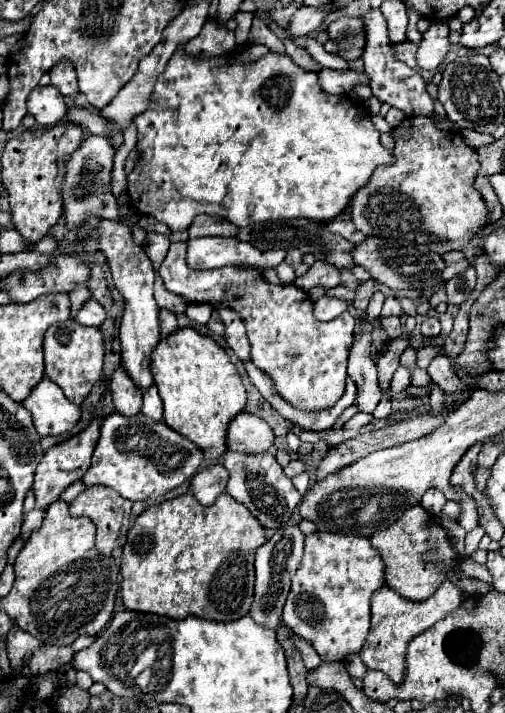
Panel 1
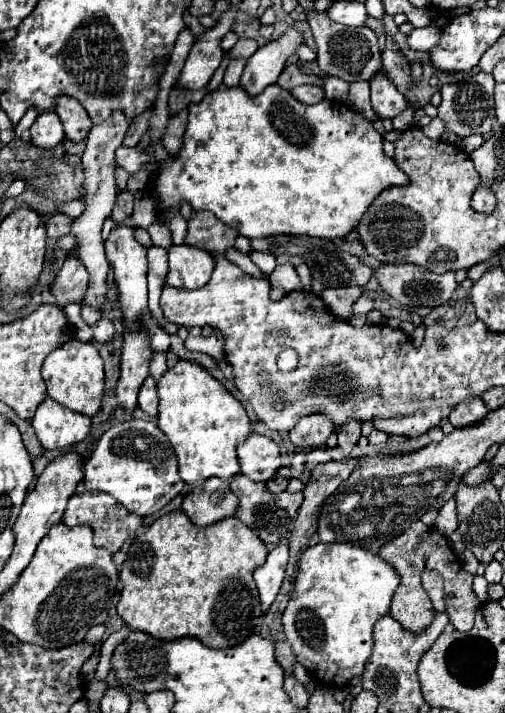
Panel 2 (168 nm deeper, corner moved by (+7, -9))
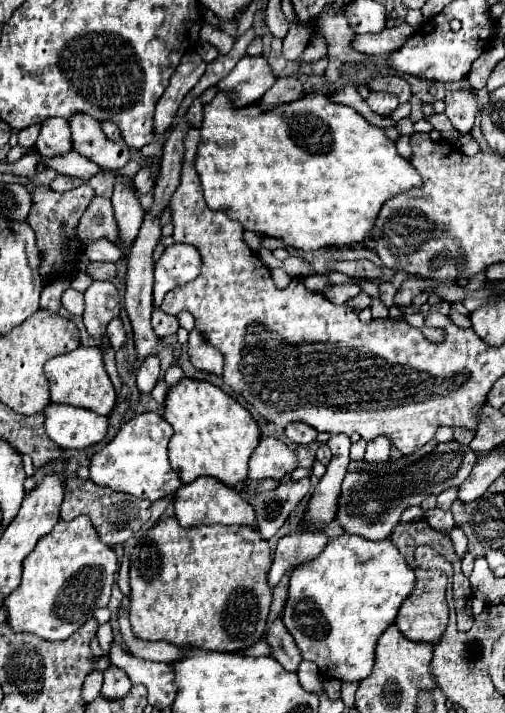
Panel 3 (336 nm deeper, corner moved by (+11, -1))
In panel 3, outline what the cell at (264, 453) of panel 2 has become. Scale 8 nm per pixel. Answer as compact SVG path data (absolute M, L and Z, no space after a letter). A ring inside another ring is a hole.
M263 437L249 459L249 479L277 479L297 469L297 455L283 441Z

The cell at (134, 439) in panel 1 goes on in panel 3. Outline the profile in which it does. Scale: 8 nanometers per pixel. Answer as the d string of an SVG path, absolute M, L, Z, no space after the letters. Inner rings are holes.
M143 413L127 421L115 439L107 443L91 459L91 479L97 485L109 487L113 491L129 493L149 501L157 501L181 487L181 479L171 469L167 459L167 443L173 437L173 427L157 413Z

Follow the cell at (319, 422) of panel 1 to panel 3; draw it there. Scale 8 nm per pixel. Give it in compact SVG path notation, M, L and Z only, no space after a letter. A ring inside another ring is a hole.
M289 423L285 427L285 435L287 435L287 439L291 439L293 443L299 443L299 445L309 445L317 439L317 431L305 423Z

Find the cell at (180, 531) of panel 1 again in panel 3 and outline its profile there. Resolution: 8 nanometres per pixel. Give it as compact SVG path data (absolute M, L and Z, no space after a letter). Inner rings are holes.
M175 517L159 521L135 547L131 557L131 605L129 617L133 633L143 641L167 641L177 647L205 651L241 651L263 639L271 605L267 573L271 549L251 527L239 525L199 525L181 527Z

